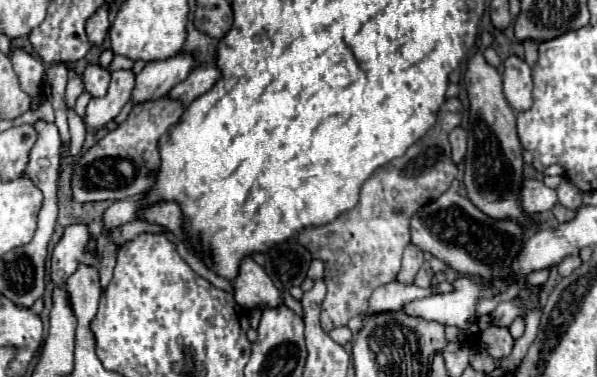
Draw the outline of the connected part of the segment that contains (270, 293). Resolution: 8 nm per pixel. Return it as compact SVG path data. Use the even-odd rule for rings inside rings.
M244 256L234 280L230 280L234 300L244 308L272 308L280 306L280 290L272 284L268 274L250 256Z

